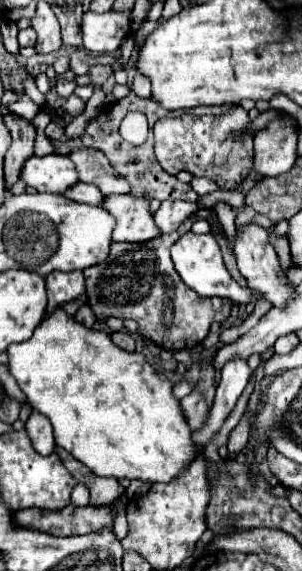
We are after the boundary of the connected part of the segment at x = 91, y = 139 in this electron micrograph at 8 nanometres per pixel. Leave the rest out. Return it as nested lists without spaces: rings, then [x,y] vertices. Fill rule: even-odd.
[[[128,94],[126,98],[118,100],[116,104],[112,106],[106,106],[102,108],[100,116],[96,120],[92,120],[82,136],[82,142],[84,146],[88,148],[96,148],[96,150],[102,150],[106,154],[106,158],[110,160],[110,164],[130,182],[132,186],[132,196],[138,196],[138,198],[158,198],[158,200],[188,200],[188,202],[196,202],[198,200],[198,194],[190,188],[190,184],[182,184],[178,182],[176,176],[164,172],[164,168],[156,162],[156,156],[154,156],[154,146],[152,146],[152,136],[148,138],[148,142],[144,142],[142,146],[132,146],[128,144],[126,140],[122,140],[118,128],[120,128],[120,120],[130,112],[130,110],[138,110],[138,112],[144,112],[148,116],[148,122],[150,126],[164,118],[164,116],[178,116],[186,110],[164,110],[162,106],[156,106],[156,102],[152,100],[144,100],[144,98],[138,98],[136,94]]]

